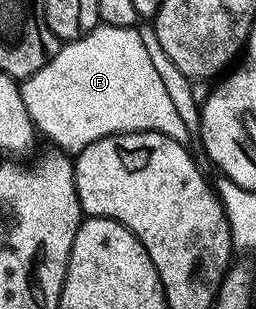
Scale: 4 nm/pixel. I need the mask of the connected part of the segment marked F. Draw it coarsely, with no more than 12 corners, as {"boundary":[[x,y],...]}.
{"boundary":[[100,23],[22,82],[77,155],[114,133],[186,142],[138,28]]}

